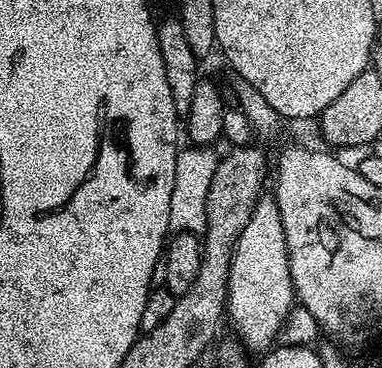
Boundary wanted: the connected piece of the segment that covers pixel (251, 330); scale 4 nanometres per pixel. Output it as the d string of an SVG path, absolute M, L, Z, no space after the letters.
M261 197L246 228L240 233L240 239L236 241L236 248L232 251L232 266L228 269L226 318L229 323L232 321L237 334L235 337L248 352L267 351L273 345L272 337L281 328L283 321L279 345L312 346L315 343L316 334L318 335L316 321L304 306L294 305L288 249L275 197Z

